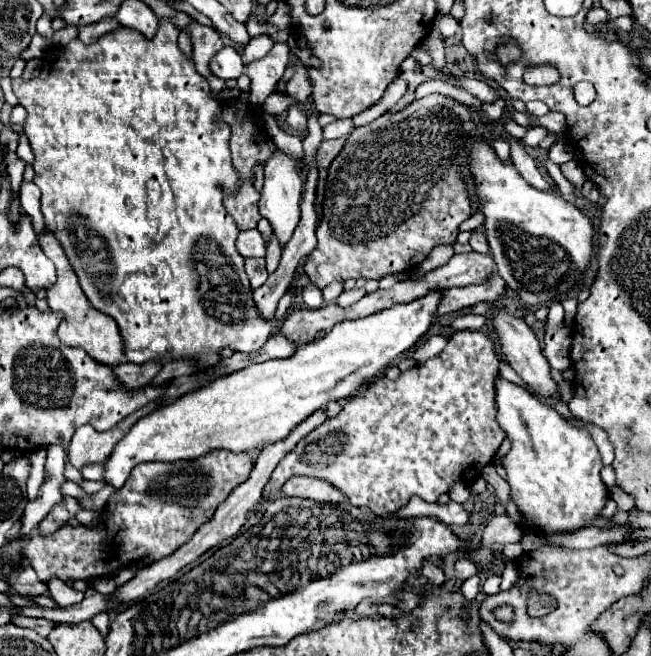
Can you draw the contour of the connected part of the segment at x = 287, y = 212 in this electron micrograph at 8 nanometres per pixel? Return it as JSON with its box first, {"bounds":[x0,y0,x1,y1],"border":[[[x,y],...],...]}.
{"bounds":[258,147,304,245],"border":[[[278,147],[272,149],[272,155],[264,165],[264,189],[260,193],[262,197],[258,201],[258,207],[260,207],[260,215],[272,223],[272,229],[280,239],[280,245],[284,245],[288,237],[292,237],[292,231],[300,221],[300,201],[302,201],[304,183],[298,175],[298,165],[300,165],[298,157],[290,157]]]}

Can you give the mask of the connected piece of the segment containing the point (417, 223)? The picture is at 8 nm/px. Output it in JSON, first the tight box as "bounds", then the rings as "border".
{"bounds":[304,93,506,289],"border":[[[434,93],[412,101],[402,111],[386,111],[376,121],[356,127],[328,169],[322,219],[316,229],[318,245],[304,261],[304,271],[310,281],[320,289],[346,279],[380,281],[386,275],[416,269],[436,245],[452,245],[460,233],[460,223],[472,215],[472,199],[460,173],[466,141],[474,137],[478,127],[498,123],[504,109],[506,99],[482,103],[480,109],[472,109],[448,95]]]}

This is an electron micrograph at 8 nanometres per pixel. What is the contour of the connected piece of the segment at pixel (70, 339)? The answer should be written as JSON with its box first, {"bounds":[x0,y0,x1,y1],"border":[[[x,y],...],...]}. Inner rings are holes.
{"bounds":[40,231,124,367],"border":[[[46,231],[46,235],[40,239],[42,251],[44,255],[56,265],[56,285],[52,285],[52,289],[48,289],[48,305],[52,311],[62,311],[64,319],[58,327],[58,339],[62,345],[68,347],[80,347],[84,349],[94,361],[108,365],[108,367],[116,367],[122,363],[124,359],[124,339],[120,335],[120,329],[116,325],[116,321],[112,321],[110,317],[104,317],[104,313],[96,313],[96,309],[92,309],[92,305],[88,305],[88,299],[84,297],[84,291],[80,289],[80,283],[76,281],[76,275],[72,273],[72,267],[68,265],[68,259],[64,257],[64,251],[60,249],[60,243],[56,241],[56,237],[52,237],[50,231]]]}

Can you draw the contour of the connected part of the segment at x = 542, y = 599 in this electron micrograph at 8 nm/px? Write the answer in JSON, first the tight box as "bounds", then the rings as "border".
{"bounds":[528,593,556,617],"border":[[[530,593],[528,595],[528,615],[532,617],[542,617],[548,615],[556,609],[556,599],[550,595],[538,595],[538,593]]]}

